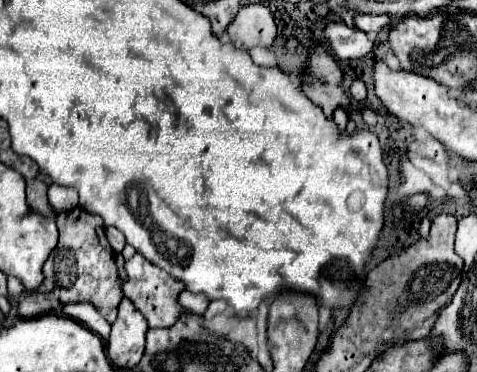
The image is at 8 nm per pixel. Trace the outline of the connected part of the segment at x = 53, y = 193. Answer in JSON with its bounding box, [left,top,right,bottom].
[48,184,78,210]

